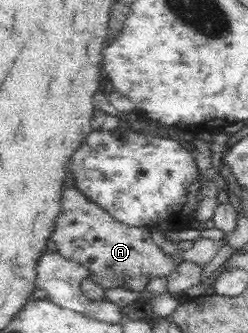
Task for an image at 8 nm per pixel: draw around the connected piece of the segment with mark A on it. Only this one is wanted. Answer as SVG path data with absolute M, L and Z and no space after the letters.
M77 187L65 189L61 198L62 209L56 219L56 229L51 240L62 257L87 267L91 271L91 278L100 287L122 288L122 281L126 277L169 276L177 268L174 260L156 246L150 232L118 222L103 207L88 199Z

